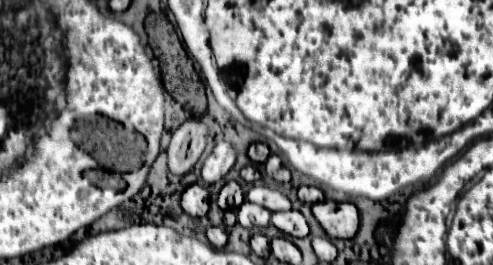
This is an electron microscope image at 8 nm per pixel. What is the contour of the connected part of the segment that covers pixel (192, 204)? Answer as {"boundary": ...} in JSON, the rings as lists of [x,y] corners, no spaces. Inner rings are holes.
{"boundary":[[[200,184],[188,186],[182,194],[182,208],[186,214],[190,214],[194,218],[202,218],[208,212],[208,204],[210,204],[208,190]]]}

